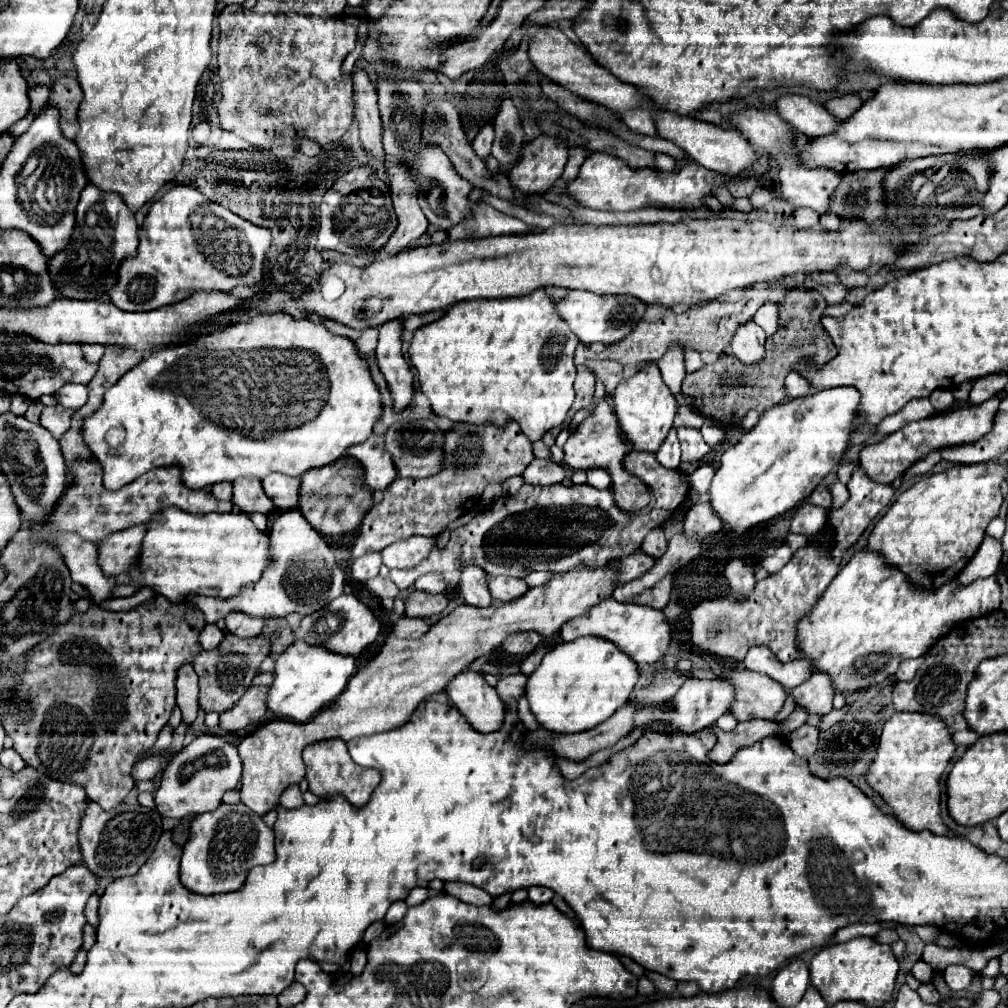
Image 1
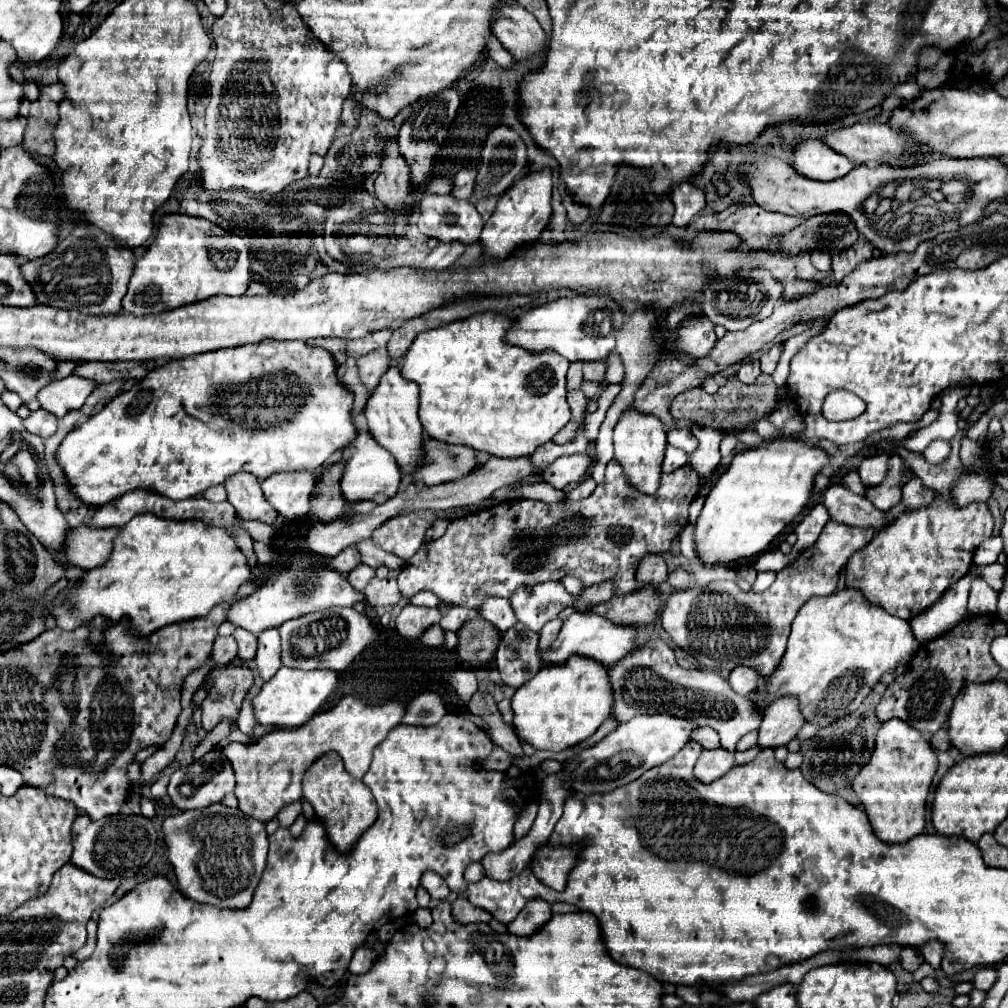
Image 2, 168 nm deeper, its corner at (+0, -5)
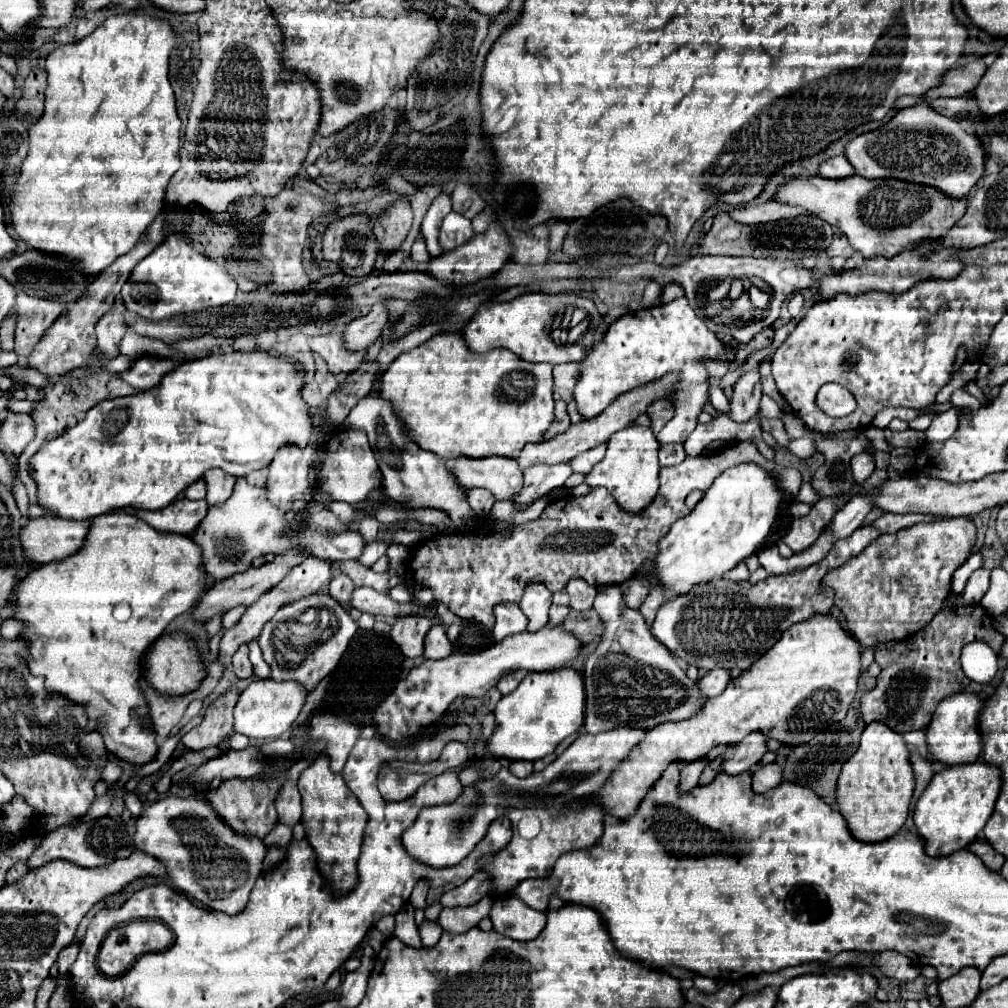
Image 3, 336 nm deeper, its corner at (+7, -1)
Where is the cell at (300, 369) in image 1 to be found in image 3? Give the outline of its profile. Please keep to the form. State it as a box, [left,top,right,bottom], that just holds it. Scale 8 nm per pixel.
[31,351,317,519]

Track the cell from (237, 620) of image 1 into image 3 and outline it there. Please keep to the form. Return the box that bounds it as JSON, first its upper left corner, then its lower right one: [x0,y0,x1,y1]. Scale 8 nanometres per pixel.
[233,645,253,677]

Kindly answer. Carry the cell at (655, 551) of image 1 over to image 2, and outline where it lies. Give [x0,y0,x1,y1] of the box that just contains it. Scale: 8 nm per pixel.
[636,555,668,589]

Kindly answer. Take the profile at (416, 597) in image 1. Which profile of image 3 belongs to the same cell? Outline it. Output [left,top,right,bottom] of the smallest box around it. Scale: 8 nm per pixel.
[391,617,431,657]

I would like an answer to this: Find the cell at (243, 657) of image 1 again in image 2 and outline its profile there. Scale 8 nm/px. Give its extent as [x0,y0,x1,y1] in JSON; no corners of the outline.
[200,667,254,731]

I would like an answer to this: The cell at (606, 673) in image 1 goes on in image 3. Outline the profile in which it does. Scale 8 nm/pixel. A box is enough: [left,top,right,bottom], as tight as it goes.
[489,667,585,761]

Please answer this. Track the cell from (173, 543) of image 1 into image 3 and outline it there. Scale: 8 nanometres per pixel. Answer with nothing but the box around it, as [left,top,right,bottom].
[9,511,207,763]

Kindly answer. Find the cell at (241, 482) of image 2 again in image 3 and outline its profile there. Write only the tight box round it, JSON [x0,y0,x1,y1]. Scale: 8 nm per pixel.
[203,469,235,505]

